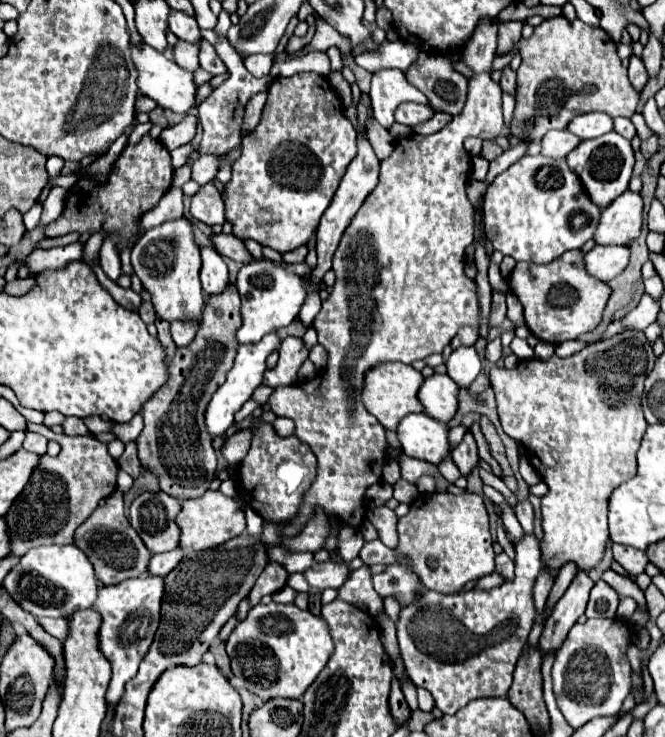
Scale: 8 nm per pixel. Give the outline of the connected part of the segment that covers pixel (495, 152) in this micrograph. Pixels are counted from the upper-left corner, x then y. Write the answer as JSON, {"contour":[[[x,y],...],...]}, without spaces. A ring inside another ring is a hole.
{"contour":[[[483,141],[483,149],[479,151],[479,155],[483,155],[487,161],[493,161],[501,153],[503,153],[503,149],[495,141]]]}

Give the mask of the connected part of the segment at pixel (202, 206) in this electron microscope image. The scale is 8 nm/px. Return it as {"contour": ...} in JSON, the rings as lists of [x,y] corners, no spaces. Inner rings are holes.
{"contour":[[[213,183],[203,185],[191,197],[191,215],[193,215],[193,219],[199,219],[209,227],[215,223],[219,223],[219,225],[225,223],[225,205]]]}

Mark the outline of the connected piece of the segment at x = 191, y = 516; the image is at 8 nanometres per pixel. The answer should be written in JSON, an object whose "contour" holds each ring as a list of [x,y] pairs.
{"contour":[[[207,491],[203,497],[185,499],[181,513],[177,515],[177,525],[181,525],[181,547],[203,551],[209,547],[217,547],[245,531],[245,511],[243,499],[239,495],[227,497],[221,491]]]}

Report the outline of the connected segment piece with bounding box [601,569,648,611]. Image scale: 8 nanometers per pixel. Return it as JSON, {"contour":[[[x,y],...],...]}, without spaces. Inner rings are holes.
{"contour":[[[605,571],[603,573],[603,577],[601,577],[609,587],[613,587],[617,593],[619,593],[619,597],[633,597],[639,607],[648,611],[645,595],[641,593],[641,589],[629,579],[629,577],[621,577],[621,575],[617,575],[615,571]]]}

